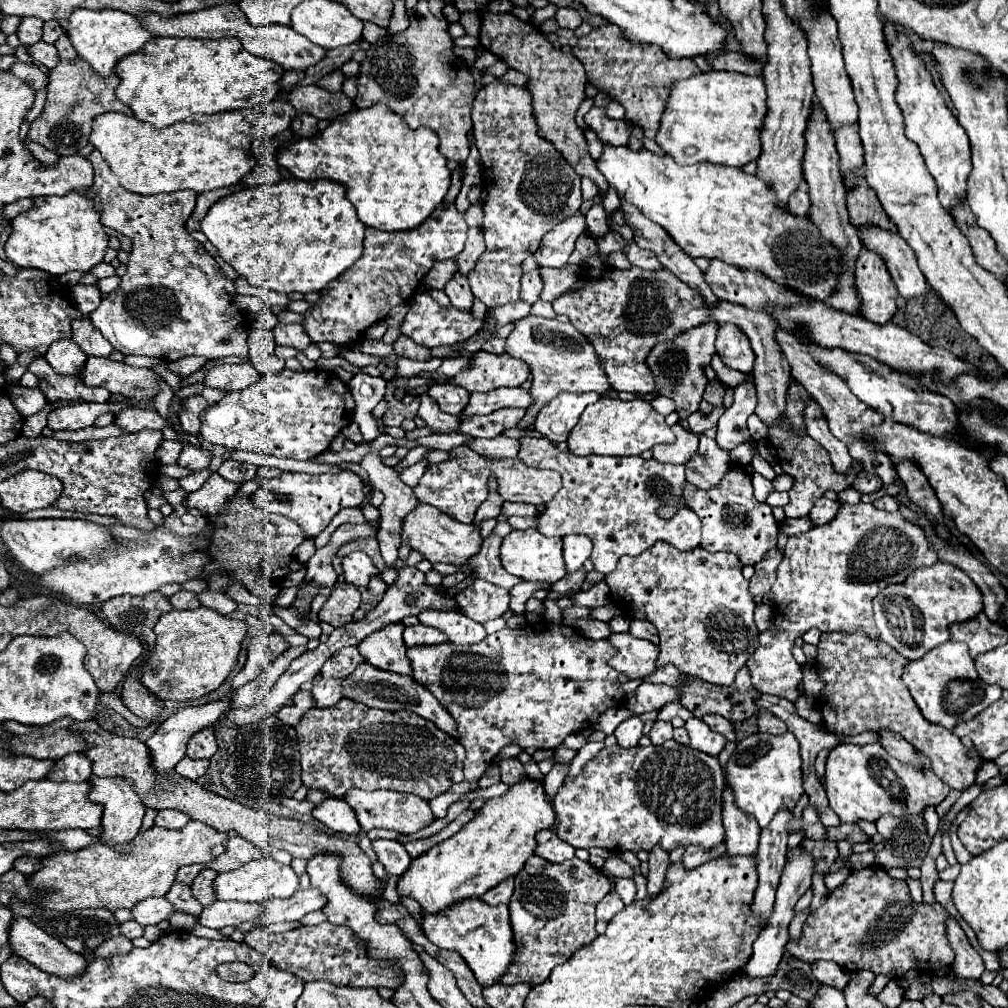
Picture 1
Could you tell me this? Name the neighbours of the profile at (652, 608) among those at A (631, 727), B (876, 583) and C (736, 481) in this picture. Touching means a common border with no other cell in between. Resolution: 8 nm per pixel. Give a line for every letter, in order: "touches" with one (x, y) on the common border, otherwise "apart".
A: apart
B: touches (754, 650)
C: touches (723, 551)

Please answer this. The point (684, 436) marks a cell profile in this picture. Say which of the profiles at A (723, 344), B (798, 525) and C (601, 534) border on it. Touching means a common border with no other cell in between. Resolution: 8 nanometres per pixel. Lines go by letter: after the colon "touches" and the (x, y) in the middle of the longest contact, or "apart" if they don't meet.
A: apart
B: apart
C: touches (667, 463)

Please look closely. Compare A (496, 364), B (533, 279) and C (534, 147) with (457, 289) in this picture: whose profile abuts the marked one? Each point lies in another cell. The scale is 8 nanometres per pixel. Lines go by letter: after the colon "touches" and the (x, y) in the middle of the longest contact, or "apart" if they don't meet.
A: apart
B: apart
C: touches (470, 287)

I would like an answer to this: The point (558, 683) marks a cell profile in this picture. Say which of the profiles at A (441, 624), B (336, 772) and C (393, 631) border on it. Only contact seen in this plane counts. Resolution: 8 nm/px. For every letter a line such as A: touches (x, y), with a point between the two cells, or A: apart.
A: touches (466, 644)
B: touches (462, 764)
C: touches (409, 661)

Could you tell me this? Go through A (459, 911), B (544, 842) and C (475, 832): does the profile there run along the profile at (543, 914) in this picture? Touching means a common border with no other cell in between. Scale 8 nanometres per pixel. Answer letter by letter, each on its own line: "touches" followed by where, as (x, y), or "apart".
A: touches (513, 940)
B: touches (552, 862)
C: touches (523, 865)

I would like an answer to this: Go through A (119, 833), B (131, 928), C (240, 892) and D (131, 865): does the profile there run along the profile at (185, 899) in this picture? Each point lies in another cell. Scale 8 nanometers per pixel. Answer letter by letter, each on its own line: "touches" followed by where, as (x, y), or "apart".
A: apart
B: apart
C: apart
D: touches (169, 889)

